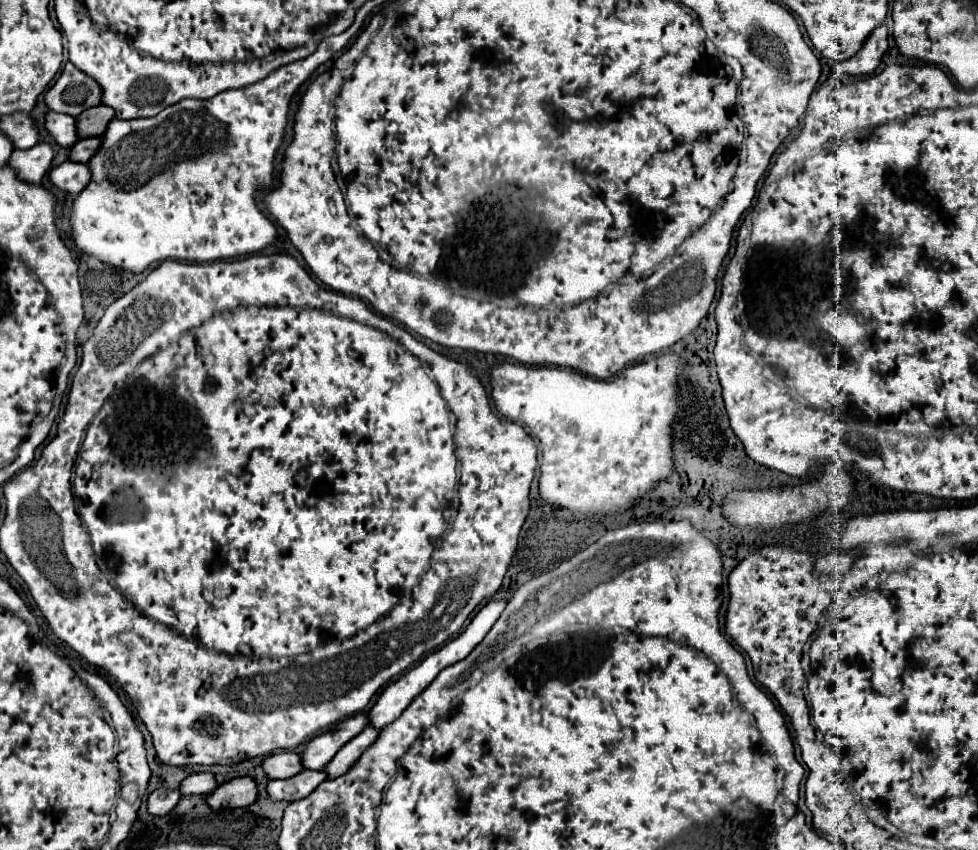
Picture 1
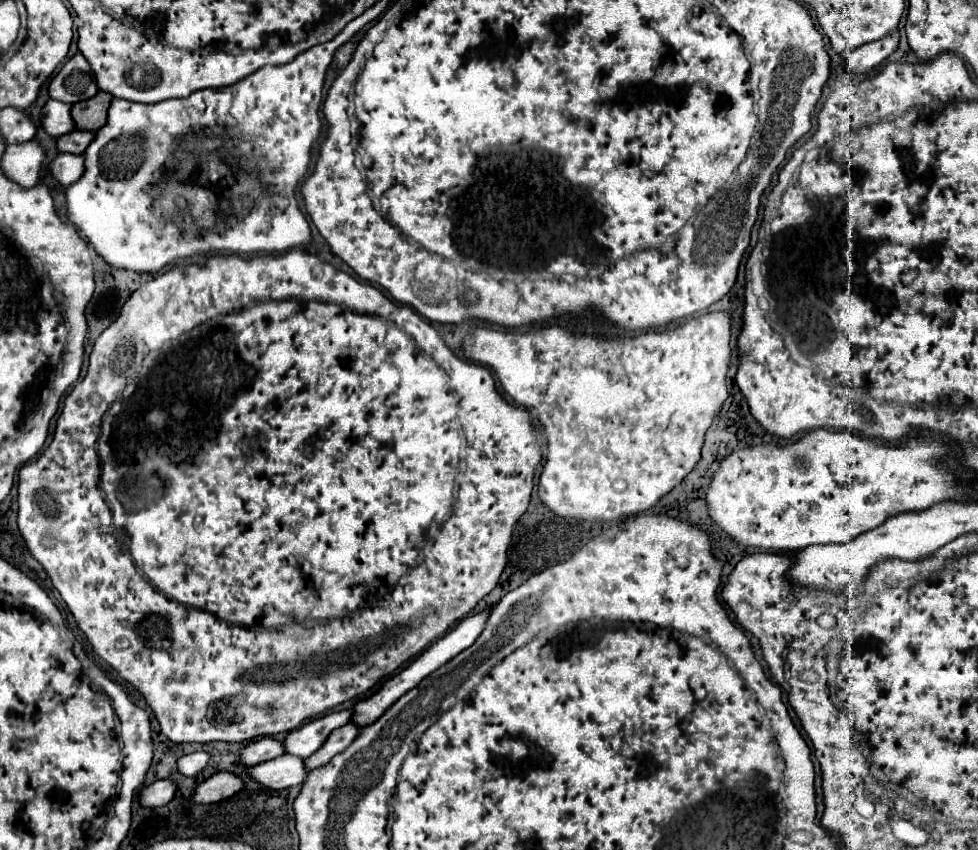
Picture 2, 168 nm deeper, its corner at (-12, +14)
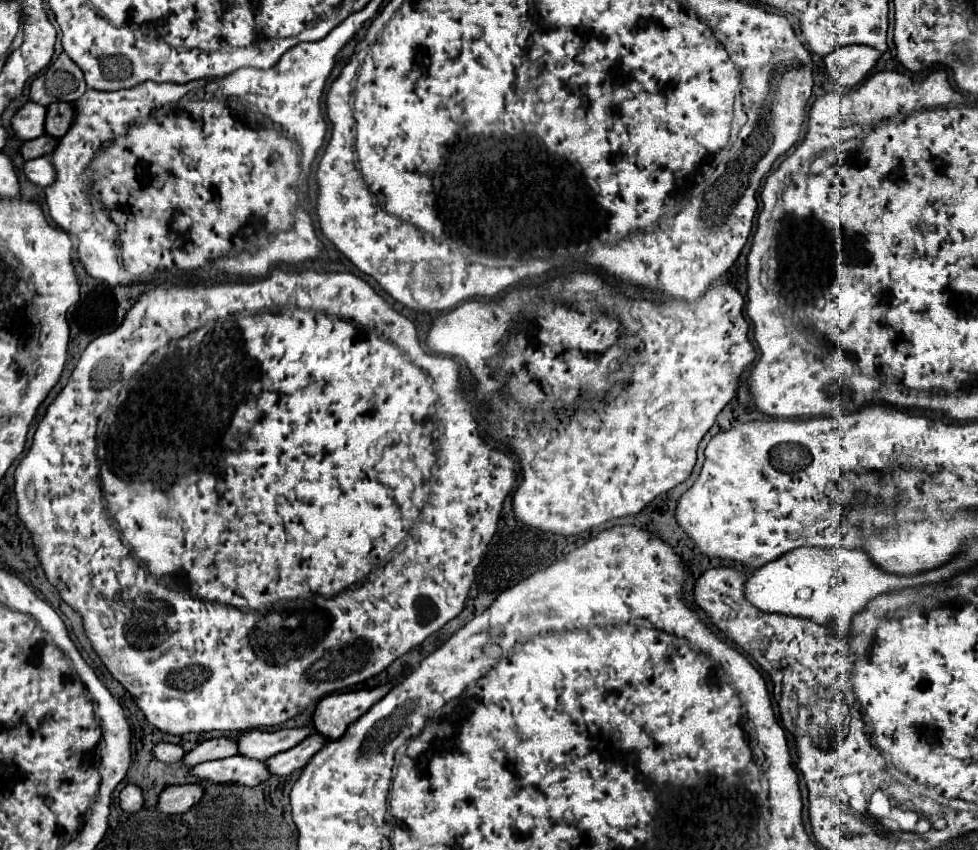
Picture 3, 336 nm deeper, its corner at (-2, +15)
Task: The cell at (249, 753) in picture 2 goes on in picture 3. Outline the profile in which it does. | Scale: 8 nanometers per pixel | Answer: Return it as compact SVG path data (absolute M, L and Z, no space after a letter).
M212 738L212 740L204 740L200 742L194 750L186 752L182 762L186 766L196 766L200 762L208 762L208 760L220 760L220 758L228 758L228 756L236 756L236 742L228 740L228 738Z

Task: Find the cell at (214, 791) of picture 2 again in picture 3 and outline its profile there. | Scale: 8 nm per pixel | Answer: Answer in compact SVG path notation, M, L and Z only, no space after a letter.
M186 784L186 786L166 786L162 794L158 796L156 810L162 814L182 814L188 812L200 798L202 788L198 784Z

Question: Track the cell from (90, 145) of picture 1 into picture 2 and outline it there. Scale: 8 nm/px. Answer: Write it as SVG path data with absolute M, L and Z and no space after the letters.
M72 131L66 133L64 137L58 139L58 149L64 153L74 153L74 155L82 155L86 151L86 147L94 141L94 133L92 131Z

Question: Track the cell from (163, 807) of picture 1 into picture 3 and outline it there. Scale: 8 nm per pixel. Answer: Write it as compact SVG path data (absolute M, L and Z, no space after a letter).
M128 784L122 792L120 792L120 808L124 812L138 812L144 804L144 798L142 798L142 790L134 784Z

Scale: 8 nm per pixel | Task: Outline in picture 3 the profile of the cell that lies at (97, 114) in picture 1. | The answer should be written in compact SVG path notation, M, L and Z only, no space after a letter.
M54 102L48 106L46 110L46 124L44 124L44 132L52 138L62 138L70 124L72 124L72 118L74 118L74 108L72 104L60 104L60 102Z

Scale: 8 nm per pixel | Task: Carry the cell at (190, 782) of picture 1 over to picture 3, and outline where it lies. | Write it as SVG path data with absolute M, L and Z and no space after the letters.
M160 742L152 748L154 756L162 762L180 762L182 756L184 756L184 750L178 746L178 744L170 744L170 742Z

